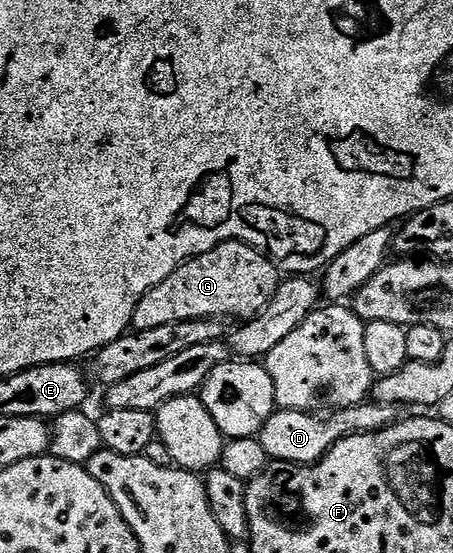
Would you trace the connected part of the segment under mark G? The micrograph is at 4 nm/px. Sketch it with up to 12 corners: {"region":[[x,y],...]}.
{"region":[[226,240],[147,291],[131,328],[251,320],[280,269]]}

